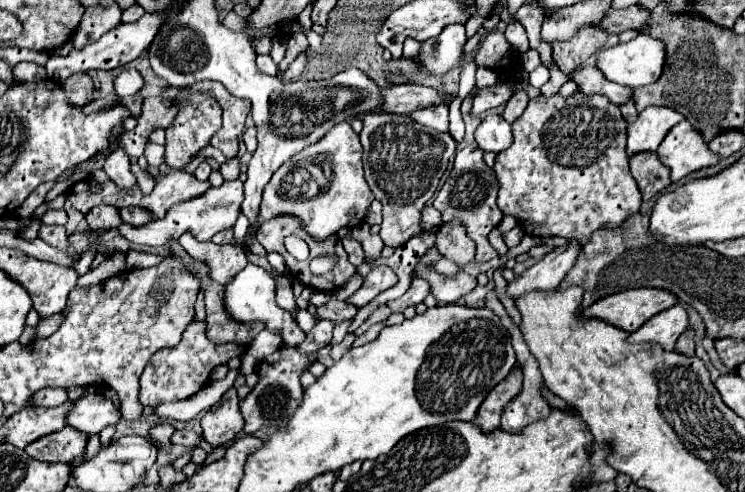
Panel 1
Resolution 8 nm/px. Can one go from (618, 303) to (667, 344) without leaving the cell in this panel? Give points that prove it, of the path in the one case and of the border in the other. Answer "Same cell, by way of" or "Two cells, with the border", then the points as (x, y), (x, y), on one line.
Two cells, with the border (628, 333), (635, 332), (649, 318), (663, 310), (667, 310), (667, 308), (671, 308), (671, 306), (677, 303)

